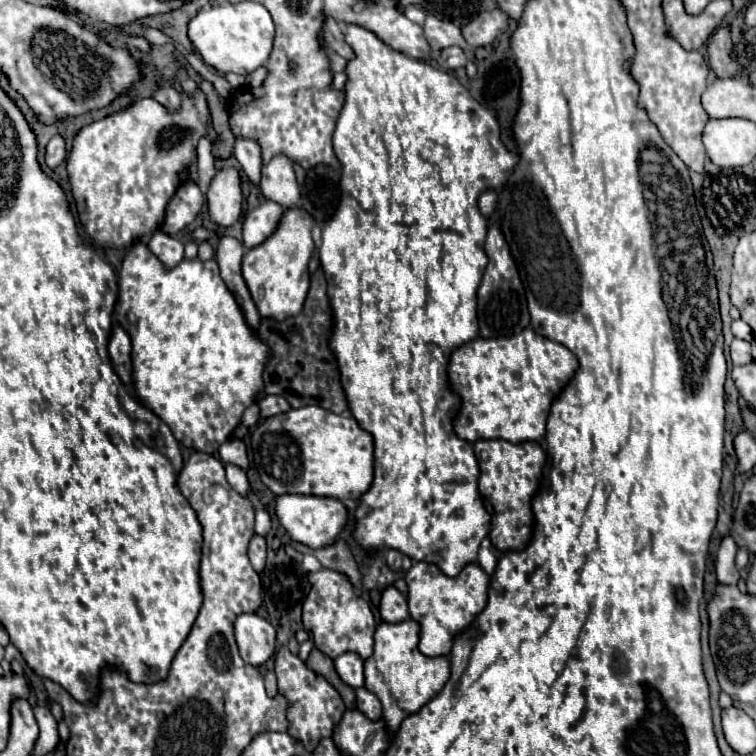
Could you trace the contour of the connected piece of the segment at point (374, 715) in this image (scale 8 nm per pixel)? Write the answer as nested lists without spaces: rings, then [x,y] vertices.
[[[359,687],[359,689],[355,689],[355,693],[357,693],[357,709],[361,711],[361,713],[365,713],[369,719],[379,719],[381,717],[381,703],[379,703],[379,699],[377,699],[377,695],[373,695],[369,689],[365,689],[365,687]]]

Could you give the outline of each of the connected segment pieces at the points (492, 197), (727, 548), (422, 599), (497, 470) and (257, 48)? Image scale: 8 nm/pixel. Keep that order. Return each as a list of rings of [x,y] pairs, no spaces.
[[[486,190],[479,198],[478,208],[484,216],[489,217],[495,209],[496,202],[496,192],[493,190]]]
[[[725,537],[721,541],[719,551],[717,551],[717,563],[715,563],[717,579],[723,585],[737,585],[739,583],[739,571],[735,569],[735,553],[737,553],[735,541],[731,537]]]
[[[421,561],[407,571],[405,581],[409,587],[407,599],[411,619],[415,619],[421,625],[419,651],[427,657],[449,655],[455,633],[467,629],[475,615],[481,613],[485,607],[489,575],[477,563],[469,563],[457,577],[447,577],[433,563]]]
[[[503,439],[473,443],[479,461],[479,493],[491,505],[491,531],[489,539],[499,551],[519,551],[527,545],[533,527],[531,499],[541,483],[541,469],[547,453],[535,441],[509,443]]]
[[[241,1],[229,5],[217,5],[201,9],[189,21],[189,39],[207,65],[219,73],[249,75],[257,67],[265,65],[273,47],[275,27],[269,11],[255,1]]]

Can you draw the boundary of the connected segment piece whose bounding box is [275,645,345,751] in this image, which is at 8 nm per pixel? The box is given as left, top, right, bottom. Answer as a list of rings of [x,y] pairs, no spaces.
[[[285,645],[277,649],[275,653],[275,673],[277,673],[277,683],[279,683],[279,691],[289,699],[291,703],[291,713],[289,713],[289,733],[299,739],[305,747],[309,747],[309,751],[313,751],[317,747],[317,743],[325,737],[331,737],[335,727],[339,725],[339,719],[343,717],[345,711],[345,703],[341,699],[341,695],[335,691],[335,687],[331,687],[331,683],[327,683],[327,679],[323,679],[321,675],[315,675],[297,655],[293,655]]]

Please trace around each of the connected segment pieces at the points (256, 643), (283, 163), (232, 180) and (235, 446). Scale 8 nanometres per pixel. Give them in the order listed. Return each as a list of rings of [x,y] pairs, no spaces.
[[[257,613],[235,617],[235,641],[245,663],[261,667],[275,653],[275,629]]]
[[[275,155],[261,167],[261,191],[267,199],[283,207],[293,207],[299,201],[299,187],[293,171],[293,161],[287,155]]]
[[[223,167],[213,177],[207,191],[211,221],[223,227],[233,225],[243,209],[241,173],[235,167]]]
[[[231,439],[231,441],[223,443],[217,453],[219,453],[219,457],[221,457],[223,463],[235,463],[241,469],[247,469],[247,465],[249,465],[245,443],[241,439]]]

